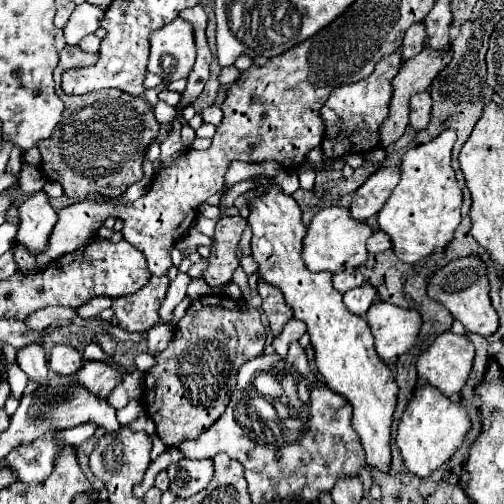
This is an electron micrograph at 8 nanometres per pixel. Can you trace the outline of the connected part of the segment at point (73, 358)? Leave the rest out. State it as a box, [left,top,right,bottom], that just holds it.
[48,345,84,375]

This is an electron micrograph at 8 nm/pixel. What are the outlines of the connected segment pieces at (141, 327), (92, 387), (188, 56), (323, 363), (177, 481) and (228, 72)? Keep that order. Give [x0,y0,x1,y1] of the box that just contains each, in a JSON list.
[[112,277,170,331],[76,361,124,399],[148,19,194,81],[248,175,396,471],[168,459,212,497],[220,65,242,85]]

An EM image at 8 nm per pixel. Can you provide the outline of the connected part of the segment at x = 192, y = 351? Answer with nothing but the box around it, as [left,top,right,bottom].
[144,295,266,445]

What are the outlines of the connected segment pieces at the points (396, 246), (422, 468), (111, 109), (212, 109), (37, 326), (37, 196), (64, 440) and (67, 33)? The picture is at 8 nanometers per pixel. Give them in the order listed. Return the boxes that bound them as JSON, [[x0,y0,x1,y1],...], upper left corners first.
[[378,131,462,263],[396,385,470,477],[38,89,160,197],[202,104,223,126],[26,307,76,331],[18,191,58,253],[56,423,98,447],[64,1,104,45]]

